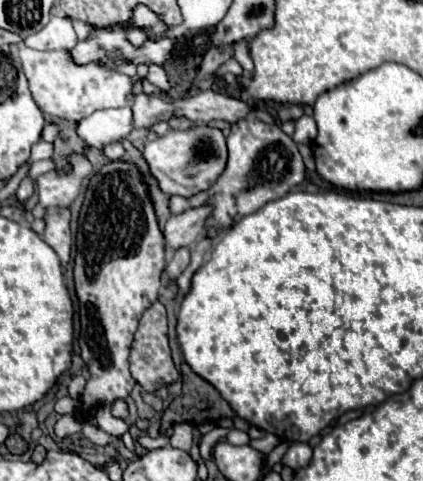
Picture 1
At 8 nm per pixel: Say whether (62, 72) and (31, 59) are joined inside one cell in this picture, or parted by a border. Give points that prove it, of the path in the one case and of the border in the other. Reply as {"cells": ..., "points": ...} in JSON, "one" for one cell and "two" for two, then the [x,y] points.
{"cells":"one","points":[[50,59]]}

